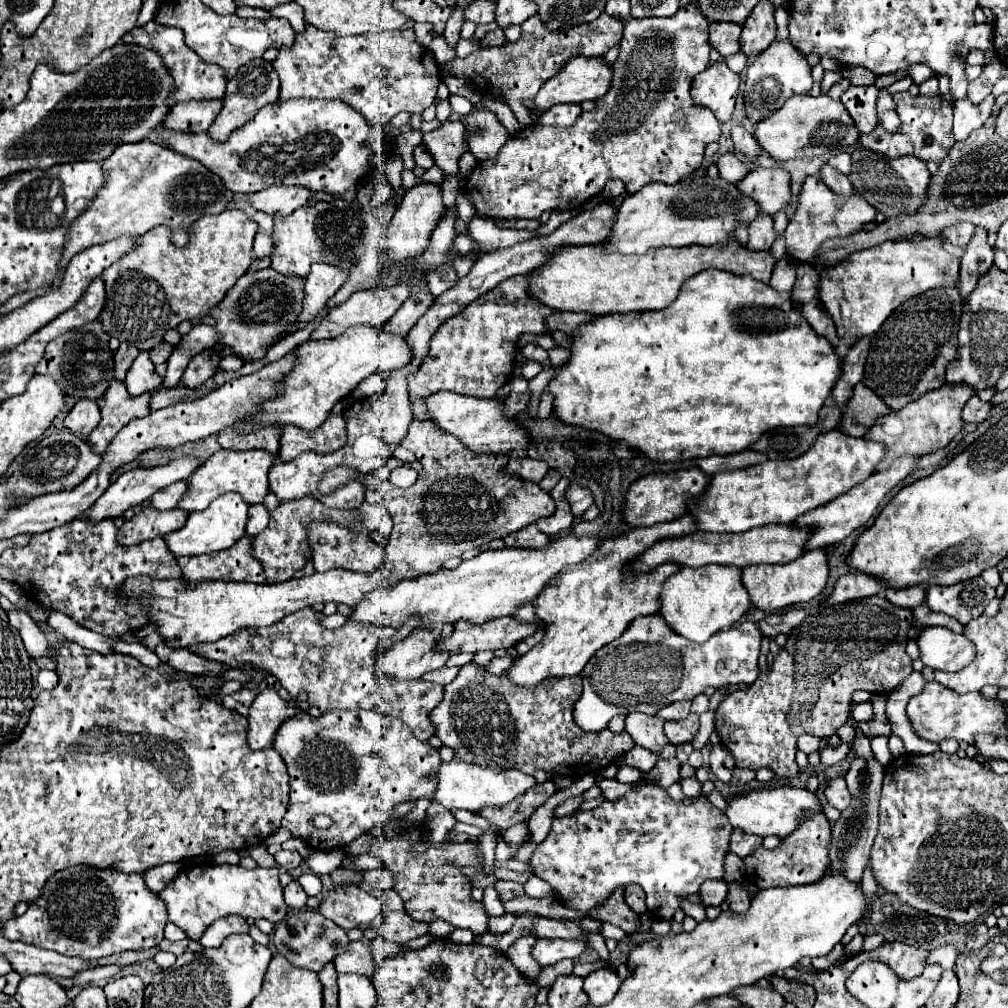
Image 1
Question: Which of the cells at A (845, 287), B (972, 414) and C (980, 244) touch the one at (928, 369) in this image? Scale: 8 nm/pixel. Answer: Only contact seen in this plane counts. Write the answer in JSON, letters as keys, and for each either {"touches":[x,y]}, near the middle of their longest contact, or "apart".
{"A":{"touches":[909,299]},"B":"apart","C":{"touches":[959,293]}}

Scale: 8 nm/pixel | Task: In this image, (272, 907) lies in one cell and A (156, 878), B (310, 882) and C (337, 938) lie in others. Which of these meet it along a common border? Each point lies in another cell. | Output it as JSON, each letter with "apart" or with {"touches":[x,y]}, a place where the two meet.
{"A":{"touches":[172,880]},"B":"apart","C":{"touches":[283,919]}}

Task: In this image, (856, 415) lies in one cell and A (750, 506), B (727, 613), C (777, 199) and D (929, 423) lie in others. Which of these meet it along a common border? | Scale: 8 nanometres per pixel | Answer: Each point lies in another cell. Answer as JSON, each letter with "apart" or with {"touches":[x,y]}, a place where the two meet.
{"A":{"touches":[849,435]},"B":"apart","C":"apart","D":{"touches":[875,421]}}

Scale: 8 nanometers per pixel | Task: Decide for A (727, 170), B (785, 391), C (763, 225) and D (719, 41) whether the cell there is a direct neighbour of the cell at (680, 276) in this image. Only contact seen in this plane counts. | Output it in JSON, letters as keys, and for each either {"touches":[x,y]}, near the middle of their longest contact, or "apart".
{"A":"apart","B":{"touches":[680,290]},"C":{"touches":[757,250]},"D":"apart"}

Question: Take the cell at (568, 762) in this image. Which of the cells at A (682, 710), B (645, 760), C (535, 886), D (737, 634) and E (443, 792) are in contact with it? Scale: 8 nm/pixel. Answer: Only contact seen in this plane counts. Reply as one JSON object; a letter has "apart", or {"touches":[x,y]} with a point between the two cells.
{"A":"apart","B":{"touches":[628,750]},"C":"apart","D":{"touches":[573,709]},"E":{"touches":[493,764]}}

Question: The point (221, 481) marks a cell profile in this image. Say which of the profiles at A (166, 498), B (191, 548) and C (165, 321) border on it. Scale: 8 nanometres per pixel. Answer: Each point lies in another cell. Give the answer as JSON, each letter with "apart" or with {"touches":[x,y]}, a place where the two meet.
{"A":{"touches":[184,494]},"B":{"touches":[221,495]},"C":"apart"}

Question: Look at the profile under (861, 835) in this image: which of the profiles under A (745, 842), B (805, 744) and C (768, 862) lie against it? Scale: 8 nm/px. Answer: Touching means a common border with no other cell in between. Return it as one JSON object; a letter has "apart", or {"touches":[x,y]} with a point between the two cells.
{"A":"apart","B":"apart","C":{"touches":[829,845]}}

